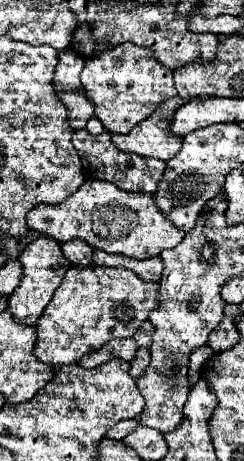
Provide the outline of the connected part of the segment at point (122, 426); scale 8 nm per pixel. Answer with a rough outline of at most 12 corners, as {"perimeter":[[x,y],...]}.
{"perimeter":[[133,419],[119,421],[111,431],[107,431],[109,439],[121,441],[131,425],[137,425]]}

